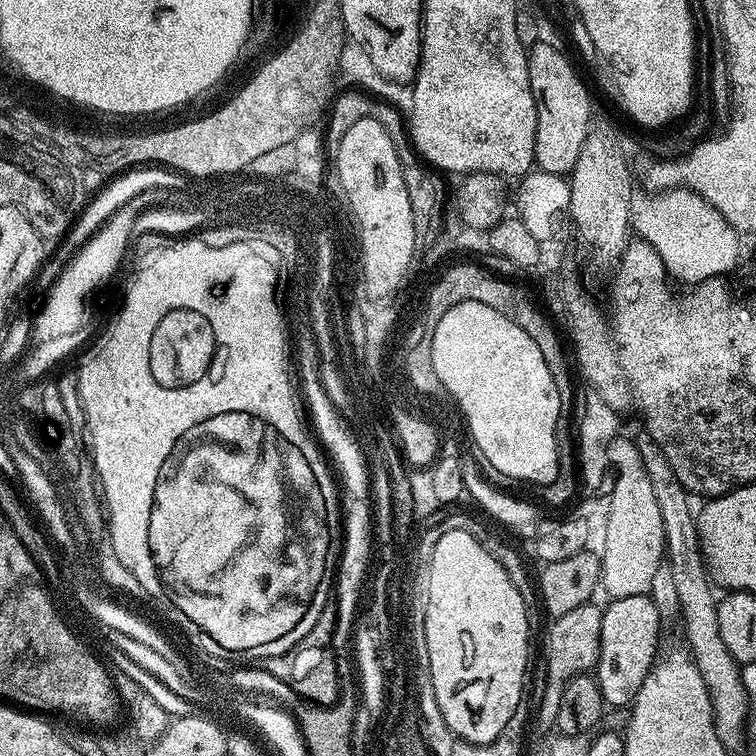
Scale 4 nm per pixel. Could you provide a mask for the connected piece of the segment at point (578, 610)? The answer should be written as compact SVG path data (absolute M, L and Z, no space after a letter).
M587 602L580 606L574 606L566 614L555 617L551 621L552 626L548 630L546 642L550 646L550 652L546 655L548 662L548 681L544 684L544 697L540 700L540 720L548 726L555 725L558 706L562 702L564 688L569 680L595 669L596 660L600 656L600 626L601 605L596 602Z

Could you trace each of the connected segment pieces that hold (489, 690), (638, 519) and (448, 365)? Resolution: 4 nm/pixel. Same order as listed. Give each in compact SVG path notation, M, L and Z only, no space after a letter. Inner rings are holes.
M451 532L448 538L442 539L440 548L434 553L434 566L432 568L432 593L428 596L428 607L425 618L425 640L426 650L429 654L430 678L434 682L434 698L437 699L438 708L442 710L442 718L446 726L457 738L469 740L471 744L489 744L502 734L506 722L510 722L512 716L521 711L520 699L524 696L524 675L530 667L530 660L524 656L524 621L530 618L530 611L522 594L514 590L511 582L505 582L506 570L498 570L495 566L490 566L486 558L482 558L482 547L474 537L465 532Z
M628 440L607 441L607 459L614 465L614 478L622 478L624 486L610 488L615 492L608 521L606 522L605 548L600 561L600 575L603 591L609 592L612 600L630 598L651 593L654 572L666 556L664 542L664 523L662 510L658 506L658 498L654 498L654 486L650 486L650 478L640 461L640 452L635 443ZM616 463L616 464L615 464ZM616 466L616 468L615 468ZM626 484L634 488L636 494L622 494Z
M462 302L448 309L436 325L434 367L440 368L440 377L444 384L448 384L455 407L464 411L464 420L477 450L488 459L494 471L537 486L558 478L558 390L546 366L546 358L542 358L542 350L534 346L534 338L530 338L522 326L510 322L510 318L481 302Z

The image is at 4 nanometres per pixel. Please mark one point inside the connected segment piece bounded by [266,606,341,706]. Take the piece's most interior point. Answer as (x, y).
(309, 670)

